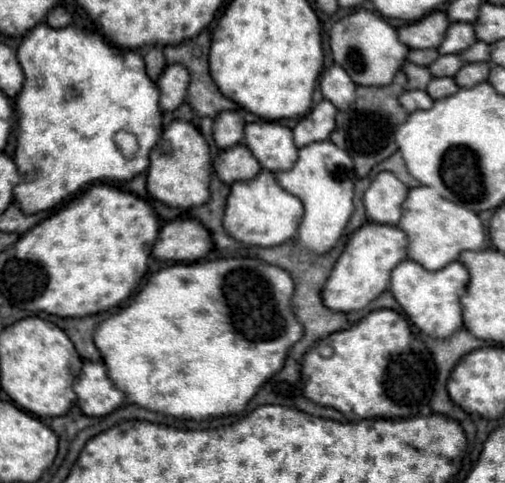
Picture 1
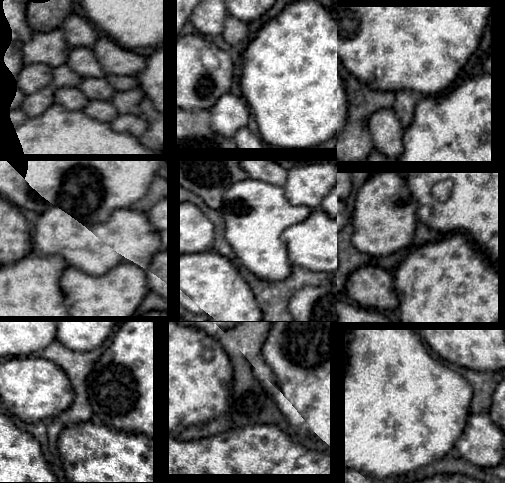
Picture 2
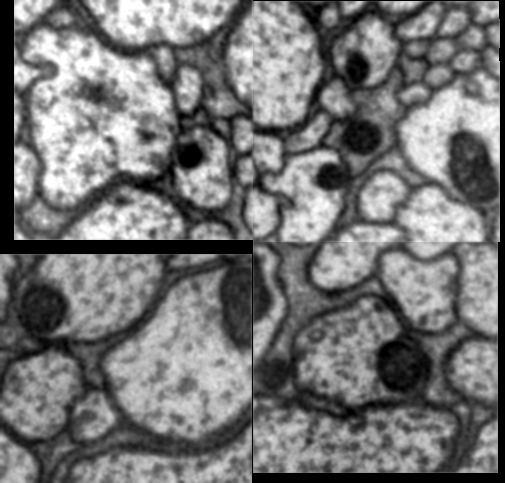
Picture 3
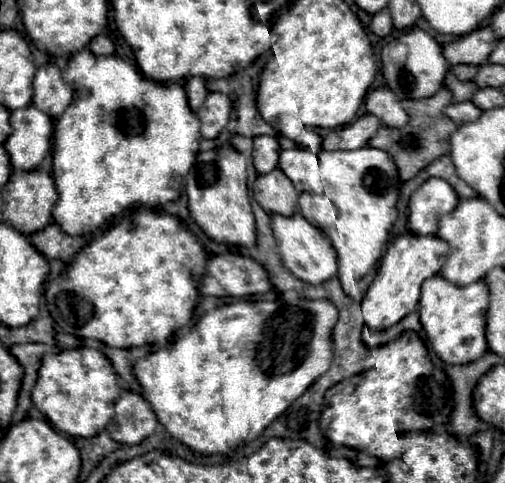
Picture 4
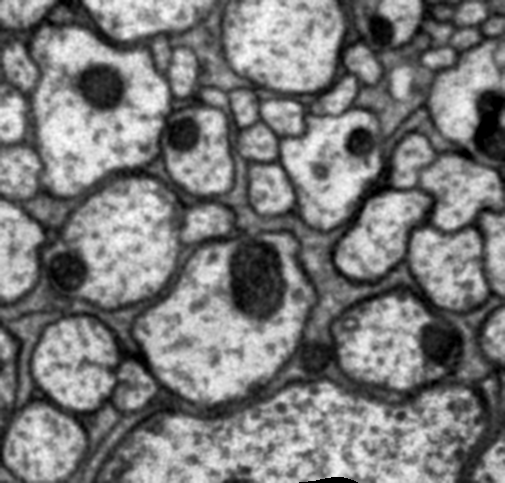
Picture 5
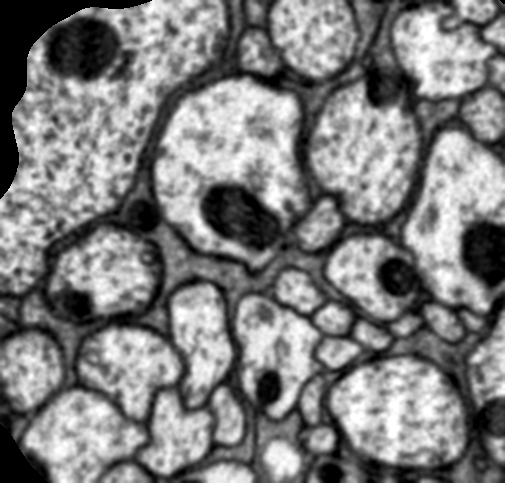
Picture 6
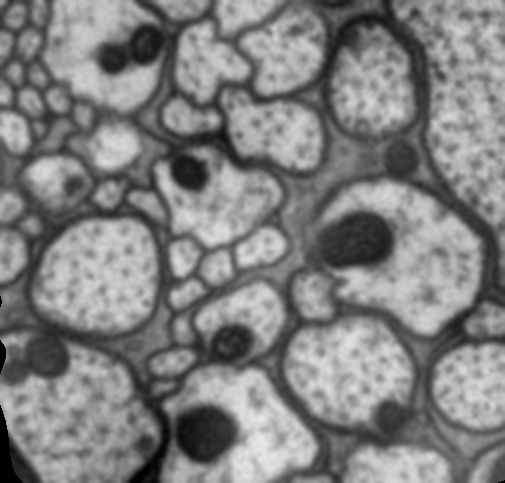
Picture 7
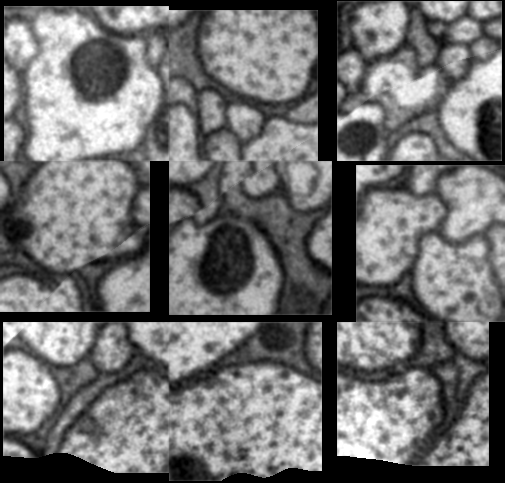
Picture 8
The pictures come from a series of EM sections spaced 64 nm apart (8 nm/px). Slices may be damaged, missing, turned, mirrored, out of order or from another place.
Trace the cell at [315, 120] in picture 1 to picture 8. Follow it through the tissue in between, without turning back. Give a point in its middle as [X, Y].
[312, 110]

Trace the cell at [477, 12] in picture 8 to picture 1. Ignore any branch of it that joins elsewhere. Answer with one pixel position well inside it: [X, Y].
[461, 35]

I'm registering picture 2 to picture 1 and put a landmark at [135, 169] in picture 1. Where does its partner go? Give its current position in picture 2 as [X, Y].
[429, 216]

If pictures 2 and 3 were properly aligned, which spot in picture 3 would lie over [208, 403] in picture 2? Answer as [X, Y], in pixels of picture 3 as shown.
[311, 375]

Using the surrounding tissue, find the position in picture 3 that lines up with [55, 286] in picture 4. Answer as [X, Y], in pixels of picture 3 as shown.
[28, 284]

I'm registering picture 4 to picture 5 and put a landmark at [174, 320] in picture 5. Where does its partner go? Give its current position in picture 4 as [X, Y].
[179, 369]

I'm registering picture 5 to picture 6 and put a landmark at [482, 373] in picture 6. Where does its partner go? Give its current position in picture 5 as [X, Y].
[198, 5]

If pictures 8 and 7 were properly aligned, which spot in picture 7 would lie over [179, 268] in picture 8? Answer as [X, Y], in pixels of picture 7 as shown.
[385, 283]

